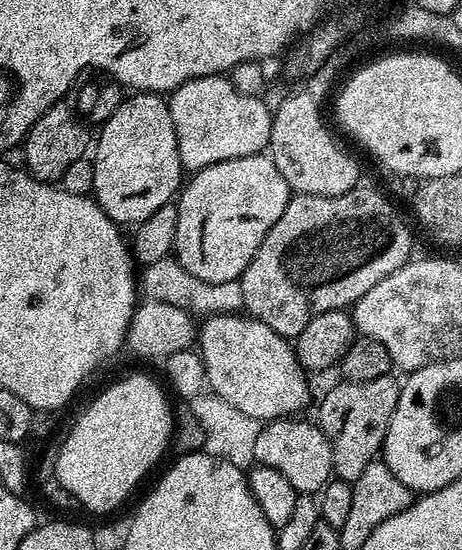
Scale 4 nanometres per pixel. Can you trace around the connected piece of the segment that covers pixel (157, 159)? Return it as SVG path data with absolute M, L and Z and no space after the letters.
M128 94L98 131L93 143L93 198L113 222L137 225L180 194L185 168L177 153L169 102L162 94Z

